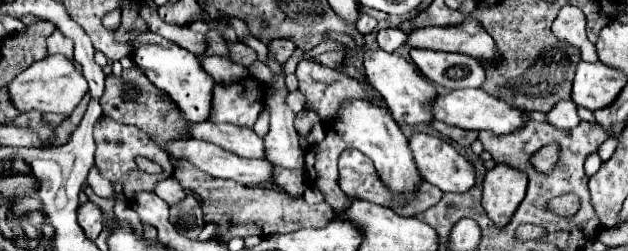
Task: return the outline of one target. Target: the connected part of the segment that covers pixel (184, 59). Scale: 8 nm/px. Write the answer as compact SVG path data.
M146 32L146 34L138 34L136 42L134 42L134 54L132 60L138 68L144 70L144 74L160 88L164 90L174 102L176 106L180 106L184 118L190 124L198 124L198 122L206 122L210 118L212 112L212 88L214 88L214 78L204 72L204 68L200 66L198 58L180 48L174 42L168 42L166 38L162 38L160 34L154 32Z

